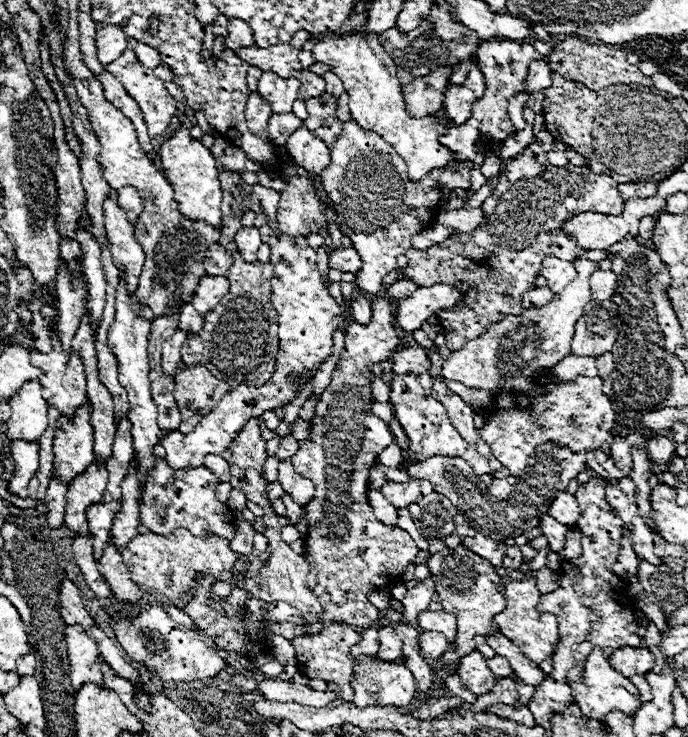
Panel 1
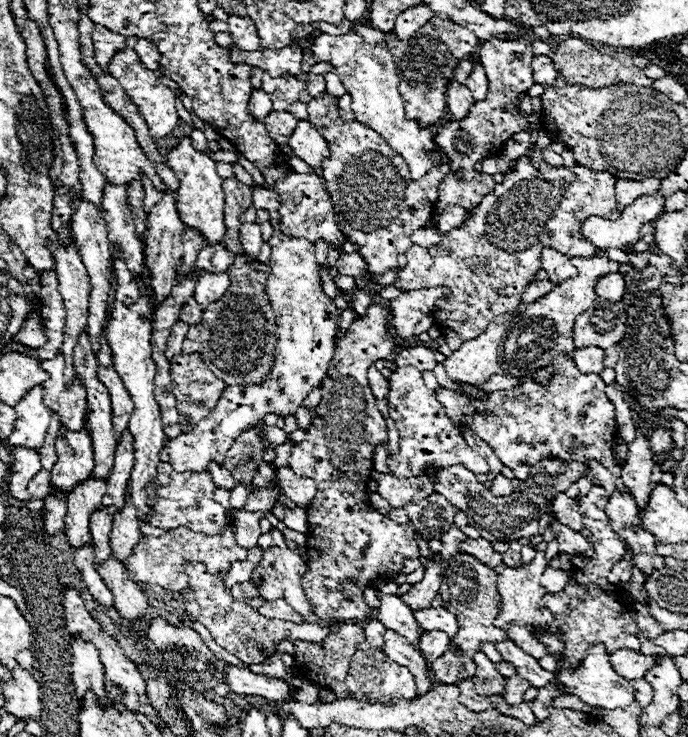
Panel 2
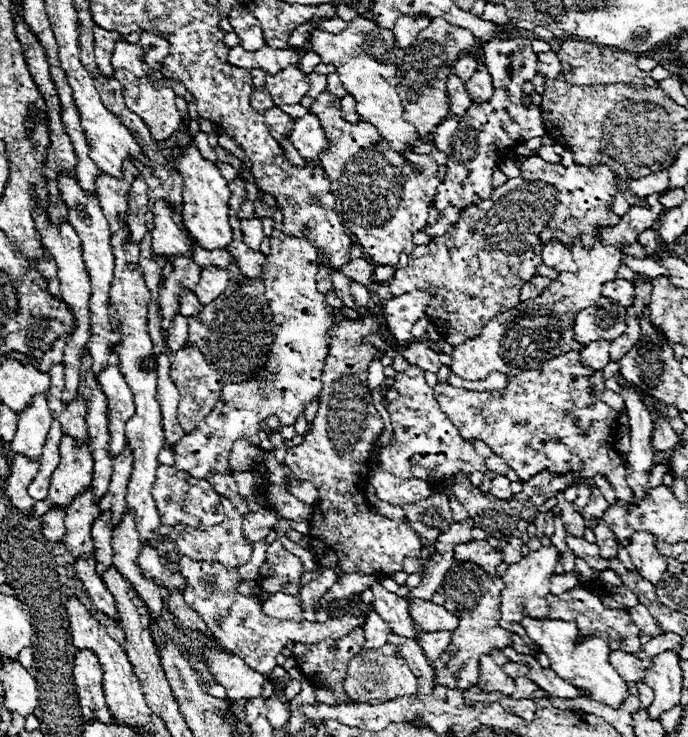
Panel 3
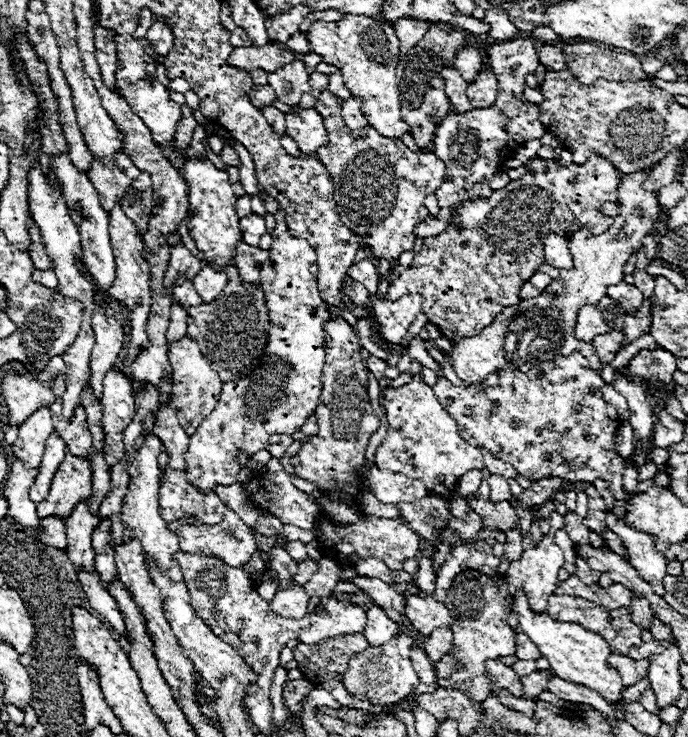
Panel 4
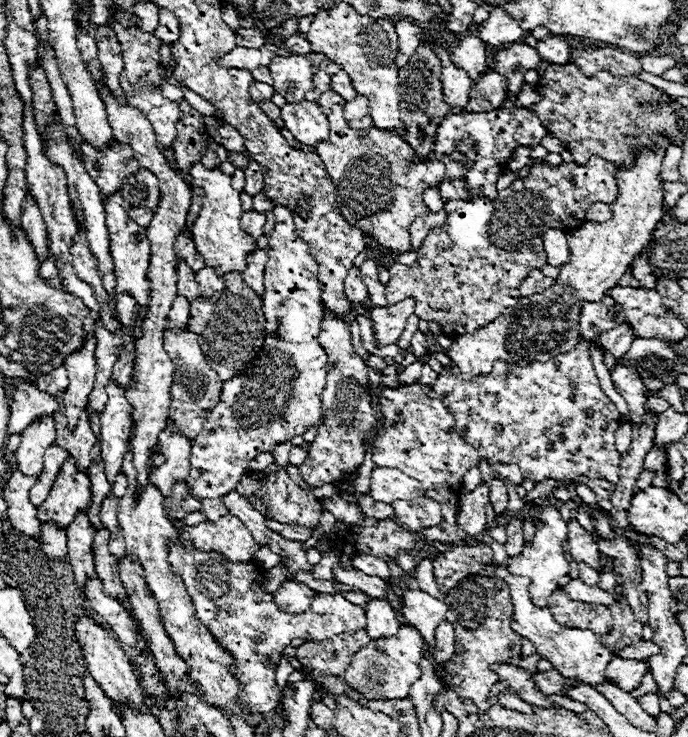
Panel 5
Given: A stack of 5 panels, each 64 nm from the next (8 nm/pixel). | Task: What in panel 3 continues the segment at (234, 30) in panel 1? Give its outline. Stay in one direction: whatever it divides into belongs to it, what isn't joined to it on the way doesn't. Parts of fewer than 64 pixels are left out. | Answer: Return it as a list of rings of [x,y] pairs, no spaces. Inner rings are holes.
[[[236,2],[228,14],[228,20],[234,26],[234,32],[240,36],[244,48],[252,48],[252,50],[262,48],[266,42],[264,42],[264,32],[260,28],[260,22],[244,6],[246,6],[244,2]]]

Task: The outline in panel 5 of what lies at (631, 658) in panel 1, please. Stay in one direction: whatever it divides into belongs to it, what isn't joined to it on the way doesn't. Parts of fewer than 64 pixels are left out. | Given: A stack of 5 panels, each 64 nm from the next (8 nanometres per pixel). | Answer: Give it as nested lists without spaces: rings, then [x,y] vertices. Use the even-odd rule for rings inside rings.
[[[614,656],[606,670],[606,678],[624,692],[636,690],[644,674],[646,674],[646,664],[642,660],[622,660],[620,656]]]

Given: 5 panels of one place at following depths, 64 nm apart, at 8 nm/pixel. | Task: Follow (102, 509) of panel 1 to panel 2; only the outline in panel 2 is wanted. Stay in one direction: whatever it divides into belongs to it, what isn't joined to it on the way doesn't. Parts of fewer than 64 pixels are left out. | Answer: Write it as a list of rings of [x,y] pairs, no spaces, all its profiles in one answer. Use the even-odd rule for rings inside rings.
[[[102,508],[92,514],[92,542],[94,542],[94,552],[96,552],[96,566],[104,564],[112,550],[110,550],[110,530],[112,530],[112,520],[114,520],[116,508]]]

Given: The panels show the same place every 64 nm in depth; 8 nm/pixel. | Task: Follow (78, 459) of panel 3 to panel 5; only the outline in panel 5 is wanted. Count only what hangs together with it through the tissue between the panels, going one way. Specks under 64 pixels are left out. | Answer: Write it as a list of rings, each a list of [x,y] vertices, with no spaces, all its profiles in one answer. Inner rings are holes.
[[[72,458],[62,464],[60,476],[52,486],[48,500],[38,508],[40,522],[52,522],[58,528],[68,528],[78,512],[86,512],[90,504],[90,478],[76,470]]]

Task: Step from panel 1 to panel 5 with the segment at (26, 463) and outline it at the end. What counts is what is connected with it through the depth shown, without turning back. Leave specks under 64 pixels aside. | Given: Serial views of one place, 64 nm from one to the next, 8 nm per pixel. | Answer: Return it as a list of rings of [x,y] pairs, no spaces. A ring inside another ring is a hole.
[[[18,470],[10,476],[4,486],[4,500],[8,504],[8,520],[12,522],[14,530],[22,536],[40,538],[40,520],[36,520],[36,508],[32,508],[28,500],[30,488],[36,484],[32,476],[22,476]]]

